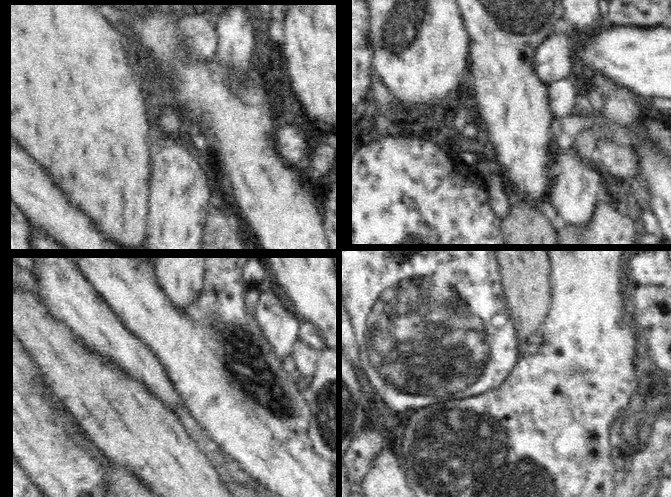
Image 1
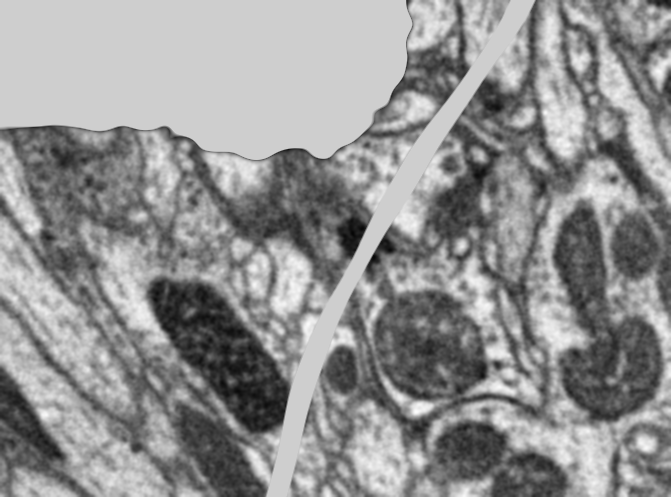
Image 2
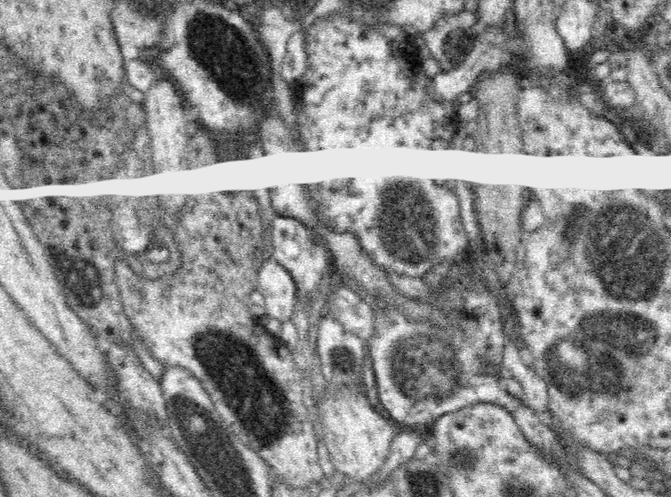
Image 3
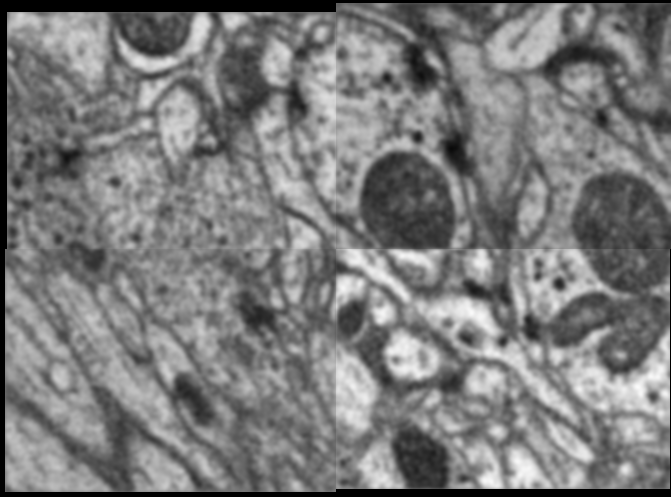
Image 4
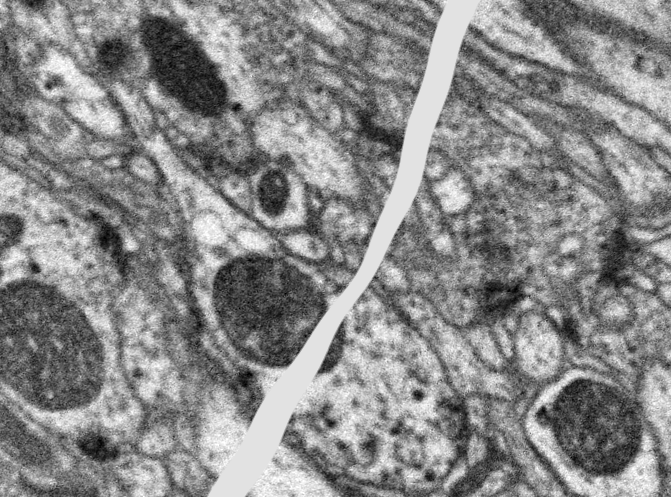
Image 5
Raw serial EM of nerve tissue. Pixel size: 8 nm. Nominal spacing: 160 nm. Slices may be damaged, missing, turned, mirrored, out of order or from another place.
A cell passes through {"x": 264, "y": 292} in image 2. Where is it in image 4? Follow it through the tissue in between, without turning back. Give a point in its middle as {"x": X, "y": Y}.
{"x": 295, "y": 266}

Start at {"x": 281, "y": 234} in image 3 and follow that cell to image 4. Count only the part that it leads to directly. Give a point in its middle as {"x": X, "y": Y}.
{"x": 307, "y": 241}

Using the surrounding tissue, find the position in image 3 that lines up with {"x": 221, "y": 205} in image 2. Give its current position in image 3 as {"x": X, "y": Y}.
{"x": 231, "y": 222}

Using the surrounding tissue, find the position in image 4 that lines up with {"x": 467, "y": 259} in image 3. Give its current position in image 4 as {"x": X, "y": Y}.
{"x": 466, "y": 244}

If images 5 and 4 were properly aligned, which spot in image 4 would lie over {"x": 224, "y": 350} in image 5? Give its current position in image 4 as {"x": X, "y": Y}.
{"x": 464, "y": 182}

